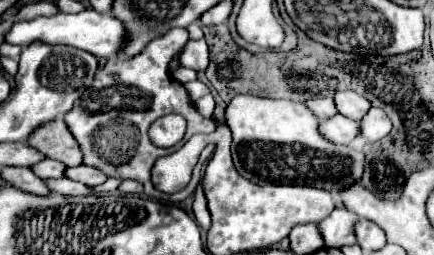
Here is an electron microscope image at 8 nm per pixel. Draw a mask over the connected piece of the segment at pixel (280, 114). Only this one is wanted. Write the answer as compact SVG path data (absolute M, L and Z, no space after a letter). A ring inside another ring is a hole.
M235 96L227 106L225 122L233 132L233 164L255 184L287 182L339 192L361 182L365 154L327 140L319 132L321 120L303 102Z

